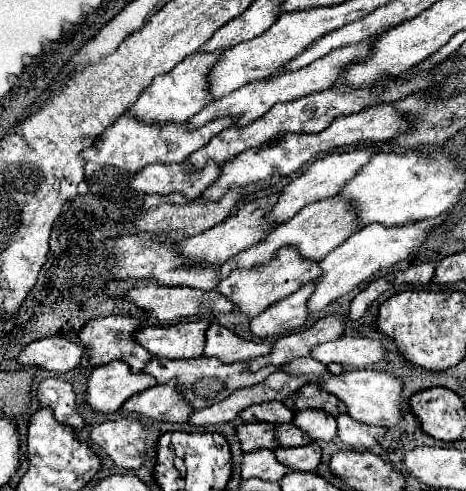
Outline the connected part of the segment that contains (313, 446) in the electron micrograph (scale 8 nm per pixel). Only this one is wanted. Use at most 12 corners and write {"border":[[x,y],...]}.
{"border":[[318,443],[274,455],[290,471],[314,471],[322,457]]}

